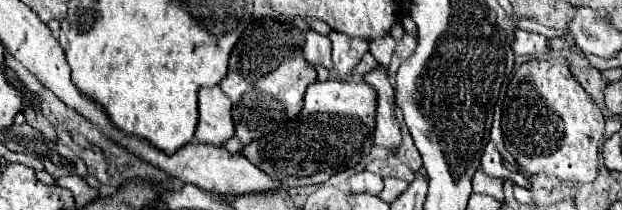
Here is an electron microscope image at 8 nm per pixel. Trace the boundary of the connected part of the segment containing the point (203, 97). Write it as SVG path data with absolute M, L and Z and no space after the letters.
M220 86L202 88L198 92L198 110L200 116L194 134L196 142L224 146L234 136L230 98L220 90Z

